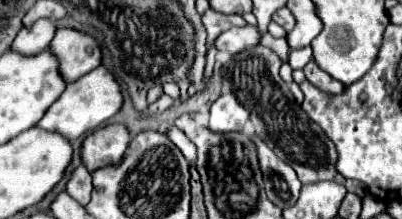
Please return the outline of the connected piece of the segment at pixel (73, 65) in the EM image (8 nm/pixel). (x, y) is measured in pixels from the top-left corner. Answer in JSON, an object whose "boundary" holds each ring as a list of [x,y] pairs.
{"boundary":[[[63,27],[57,31],[49,49],[57,55],[61,75],[65,75],[67,83],[101,65],[101,47],[97,39],[85,31]]]}

